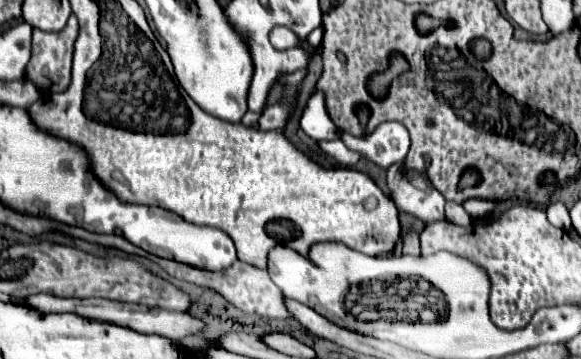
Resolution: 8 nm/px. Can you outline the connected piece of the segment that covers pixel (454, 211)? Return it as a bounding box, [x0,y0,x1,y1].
[445,202,473,226]

